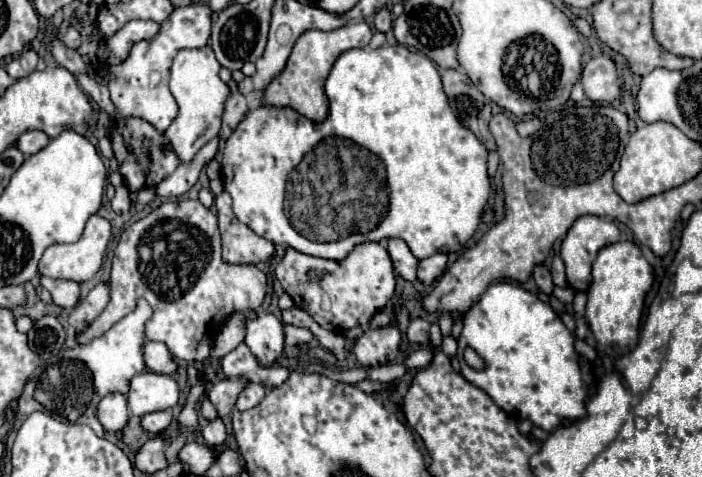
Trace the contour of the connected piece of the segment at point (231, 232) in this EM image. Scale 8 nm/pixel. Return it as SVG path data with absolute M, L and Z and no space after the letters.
M222 192L214 198L218 210L218 224L222 234L222 254L226 262L258 264L274 254L274 244L258 236L246 224L242 224L232 212L232 198Z

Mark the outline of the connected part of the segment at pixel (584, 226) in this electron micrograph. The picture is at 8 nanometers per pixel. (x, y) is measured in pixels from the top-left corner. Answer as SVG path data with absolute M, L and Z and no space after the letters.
M580 216L568 230L560 256L566 264L568 286L576 292L586 292L592 282L592 262L600 248L618 242L620 232L614 222L600 216Z

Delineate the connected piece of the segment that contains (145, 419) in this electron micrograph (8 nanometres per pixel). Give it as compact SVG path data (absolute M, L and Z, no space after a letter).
M160 410L160 412L150 412L142 416L142 426L150 434L162 434L168 430L170 424L172 424L172 410Z

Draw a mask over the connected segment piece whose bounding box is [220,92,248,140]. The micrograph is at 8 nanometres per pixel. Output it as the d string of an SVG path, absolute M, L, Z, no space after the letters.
M232 92L230 98L226 100L224 116L222 116L222 130L220 130L220 136L222 136L224 140L232 134L232 130L238 126L240 118L244 118L246 112L248 112L246 98L244 98L240 92Z

